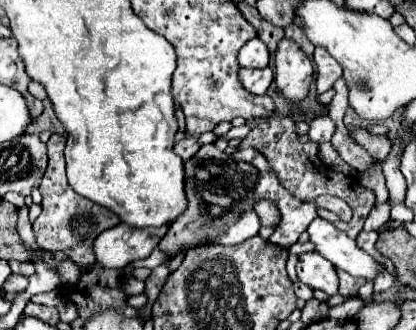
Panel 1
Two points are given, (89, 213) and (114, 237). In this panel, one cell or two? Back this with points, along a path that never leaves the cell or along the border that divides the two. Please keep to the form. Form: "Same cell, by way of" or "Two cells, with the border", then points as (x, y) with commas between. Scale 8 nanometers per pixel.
Two cells, with the border (96, 261), (95, 253), (92, 249), (95, 238), (105, 230), (113, 228), (113, 226), (117, 226), (120, 223)

